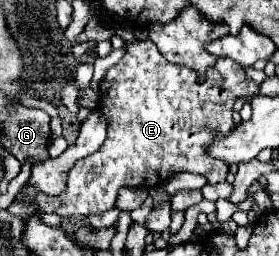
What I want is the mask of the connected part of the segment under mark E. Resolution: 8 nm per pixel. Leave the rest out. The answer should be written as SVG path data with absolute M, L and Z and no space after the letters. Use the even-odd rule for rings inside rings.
M135 40L125 48L123 58L99 80L99 108L107 120L107 138L99 152L75 162L69 170L65 194L51 198L29 188L25 192L27 198L19 194L17 200L37 204L41 212L73 218L111 210L121 186L153 188L177 172L203 174L209 184L223 182L229 166L211 158L205 146L213 142L217 134L233 130L231 110L235 100L257 94L259 84L249 80L245 70L229 58L219 58L215 66L199 74L191 68L169 64L151 40Z

